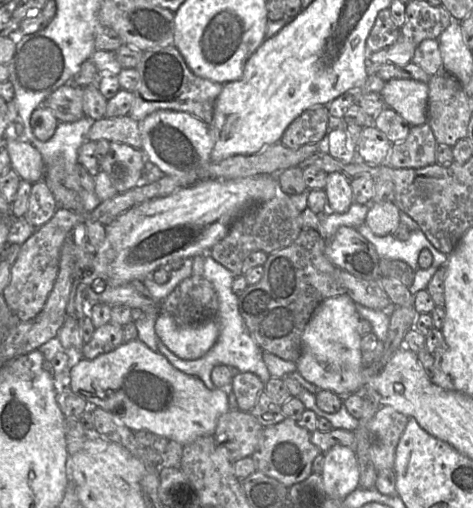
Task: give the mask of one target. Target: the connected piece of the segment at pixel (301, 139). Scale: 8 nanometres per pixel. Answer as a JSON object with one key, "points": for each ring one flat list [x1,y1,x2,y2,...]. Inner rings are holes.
{"points":[[316,105,304,111,287,127,279,143,297,149,321,141,328,135,329,117,327,105]]}

